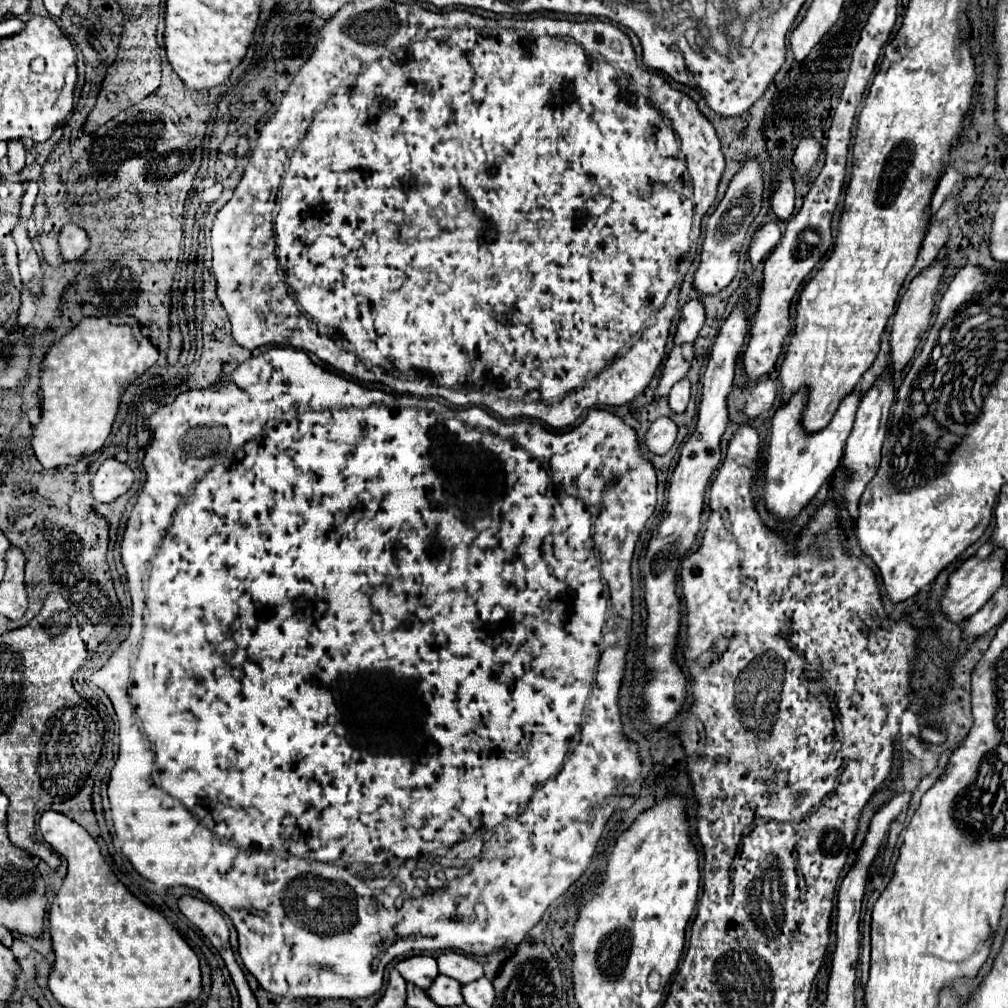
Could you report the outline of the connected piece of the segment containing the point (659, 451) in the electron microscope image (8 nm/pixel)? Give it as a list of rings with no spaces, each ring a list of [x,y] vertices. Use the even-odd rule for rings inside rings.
[[[660,417],[656,419],[646,437],[644,437],[644,445],[648,447],[650,453],[654,455],[664,455],[676,441],[676,433],[678,433],[678,427],[674,421],[670,421],[668,417]]]

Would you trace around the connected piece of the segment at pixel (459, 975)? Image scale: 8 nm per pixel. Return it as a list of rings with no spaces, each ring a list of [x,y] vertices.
[[[458,951],[440,953],[438,955],[438,969],[440,969],[442,975],[448,975],[462,985],[466,985],[470,981],[476,981],[484,975],[480,963],[476,963],[472,957],[466,957]]]

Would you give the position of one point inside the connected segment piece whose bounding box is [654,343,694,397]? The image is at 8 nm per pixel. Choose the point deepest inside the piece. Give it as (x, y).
(678, 362)

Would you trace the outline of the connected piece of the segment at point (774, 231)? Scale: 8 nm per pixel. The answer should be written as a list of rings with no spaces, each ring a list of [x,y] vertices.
[[[772,223],[762,225],[754,237],[752,237],[752,245],[750,245],[750,259],[752,265],[758,265],[762,259],[768,257],[768,253],[774,249],[774,245],[780,241],[780,229],[772,227]]]

